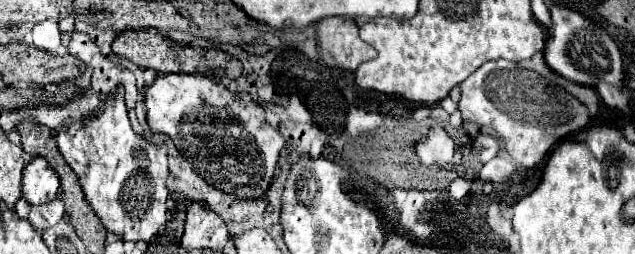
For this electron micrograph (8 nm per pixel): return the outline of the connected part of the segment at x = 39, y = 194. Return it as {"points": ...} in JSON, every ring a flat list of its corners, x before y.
{"points":[[33,158,23,170,23,198,29,204,47,204,59,192,59,178,43,158]]}

